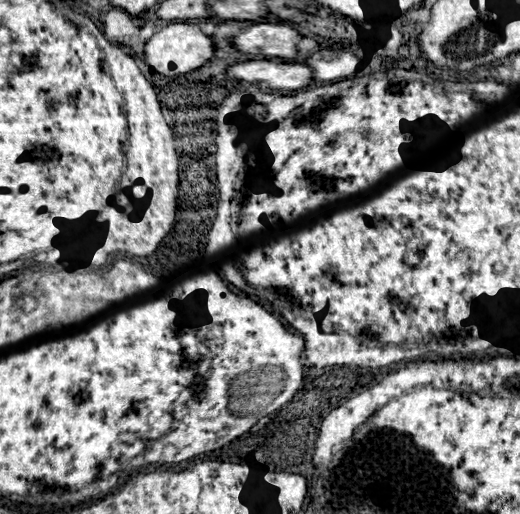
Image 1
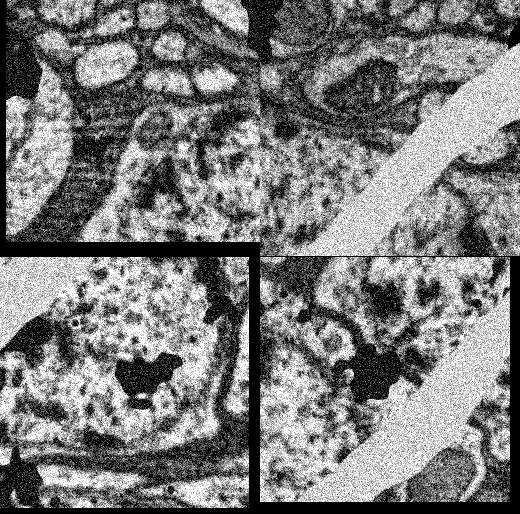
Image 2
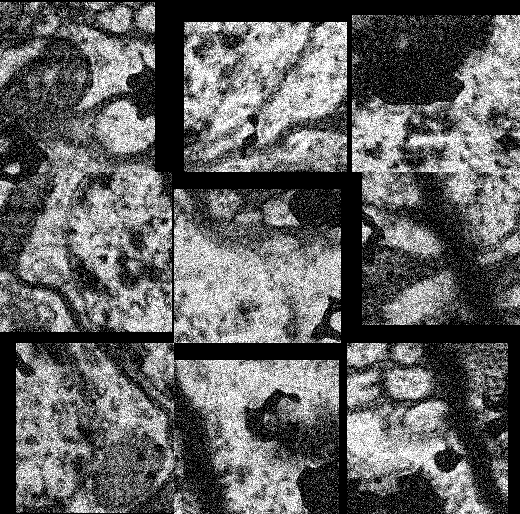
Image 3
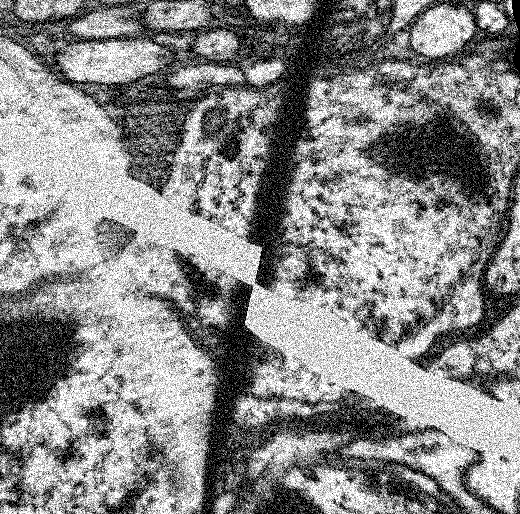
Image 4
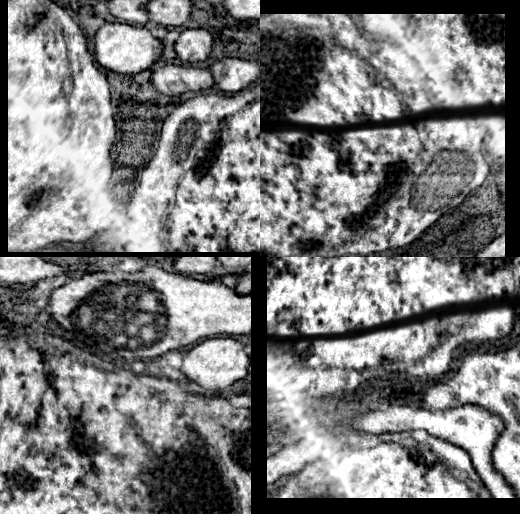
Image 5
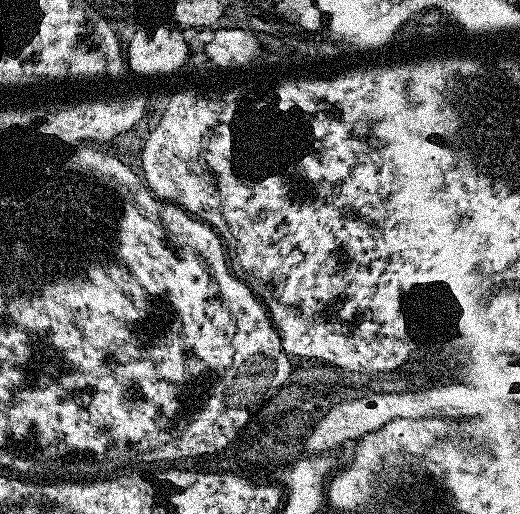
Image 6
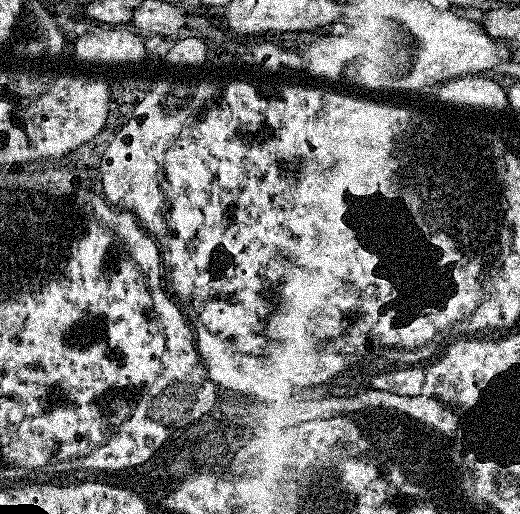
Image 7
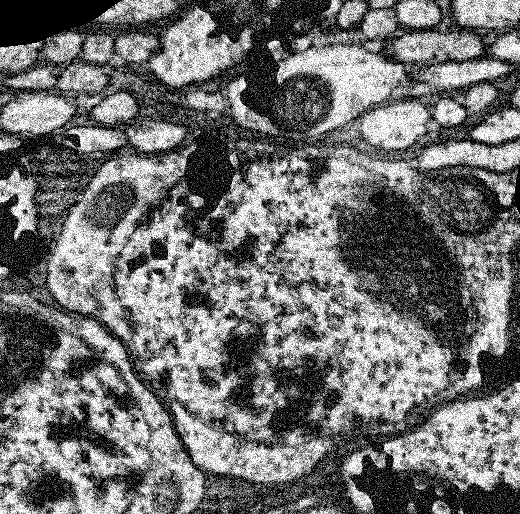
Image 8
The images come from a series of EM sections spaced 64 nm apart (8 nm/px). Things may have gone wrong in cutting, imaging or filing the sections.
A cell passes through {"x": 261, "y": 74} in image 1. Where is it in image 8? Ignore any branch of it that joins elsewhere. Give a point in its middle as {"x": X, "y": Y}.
{"x": 87, "y": 139}

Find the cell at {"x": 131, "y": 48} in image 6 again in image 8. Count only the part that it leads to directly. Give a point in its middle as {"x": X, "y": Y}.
{"x": 41, "y": 114}

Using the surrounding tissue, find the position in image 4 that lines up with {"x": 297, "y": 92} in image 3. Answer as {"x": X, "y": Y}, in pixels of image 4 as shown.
{"x": 53, "y": 248}

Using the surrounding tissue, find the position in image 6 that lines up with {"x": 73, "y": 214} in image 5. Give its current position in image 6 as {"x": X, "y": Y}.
{"x": 103, "y": 114}

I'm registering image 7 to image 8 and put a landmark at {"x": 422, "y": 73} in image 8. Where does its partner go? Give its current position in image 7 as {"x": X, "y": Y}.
{"x": 497, "y": 53}

